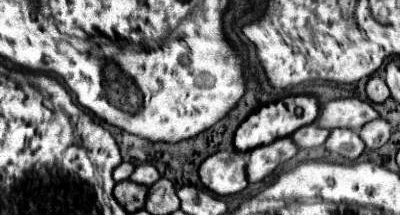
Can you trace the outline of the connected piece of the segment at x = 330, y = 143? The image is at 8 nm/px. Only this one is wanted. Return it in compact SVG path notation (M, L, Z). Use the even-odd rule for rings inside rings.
M332 129L324 145L330 153L340 155L344 159L358 159L366 147L360 135L352 129Z

